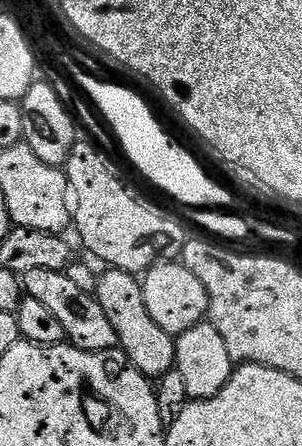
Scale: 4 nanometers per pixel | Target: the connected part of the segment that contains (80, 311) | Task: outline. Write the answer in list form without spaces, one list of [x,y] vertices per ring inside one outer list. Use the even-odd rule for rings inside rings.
[[[36,268],[21,275],[21,279],[25,297],[40,300],[40,304],[44,304],[44,308],[48,308],[48,312],[52,312],[52,316],[60,320],[69,345],[88,352],[113,351],[118,346],[116,328],[112,328],[108,316],[104,316],[104,308],[100,308],[98,299],[88,292],[83,292],[73,280],[68,280],[65,272],[48,272],[48,268]]]

